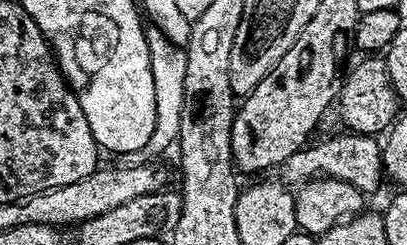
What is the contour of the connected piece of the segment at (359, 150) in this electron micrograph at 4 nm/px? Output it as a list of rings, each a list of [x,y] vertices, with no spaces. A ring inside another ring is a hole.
[[[342,131],[342,136],[333,136],[330,140],[321,140],[300,148],[291,158],[279,165],[279,176],[286,185],[300,186],[306,180],[318,176],[330,176],[343,182],[351,182],[362,194],[370,194],[383,181],[385,161],[383,148],[377,136],[364,136],[358,132]]]

